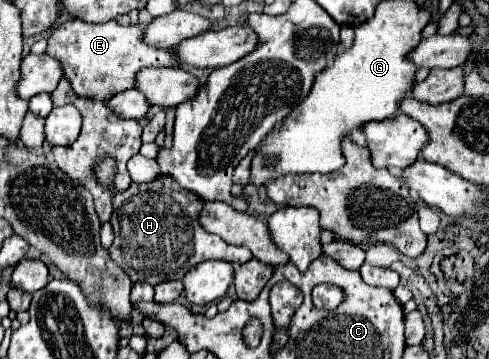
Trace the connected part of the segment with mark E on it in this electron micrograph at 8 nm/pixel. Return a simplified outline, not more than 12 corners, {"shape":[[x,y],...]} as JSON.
{"shape":[[61,24],[47,54],[77,96],[111,100],[141,68],[179,66],[143,26]]}

